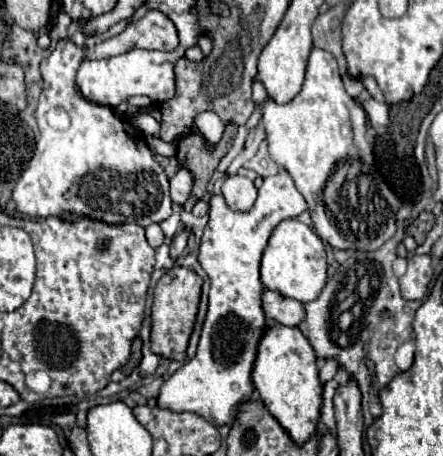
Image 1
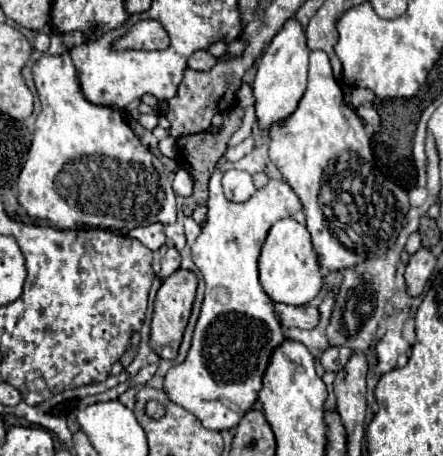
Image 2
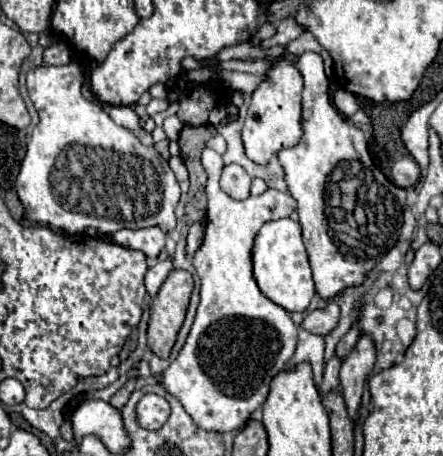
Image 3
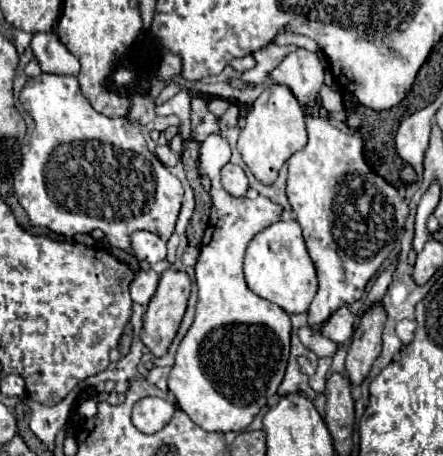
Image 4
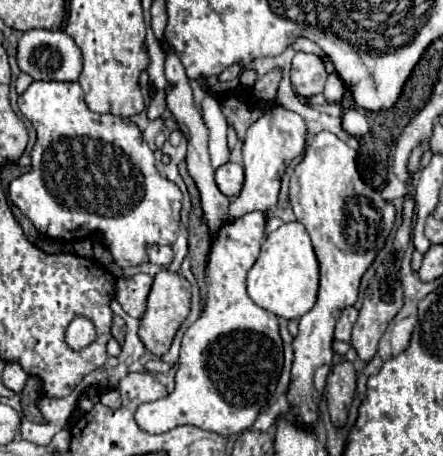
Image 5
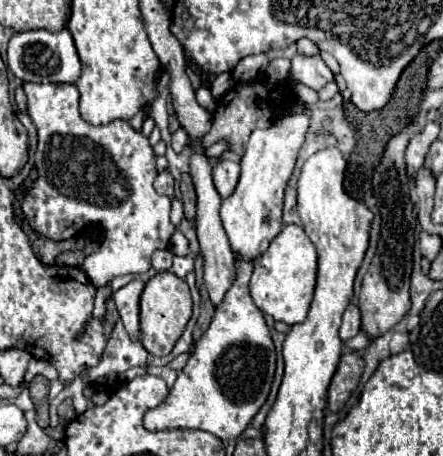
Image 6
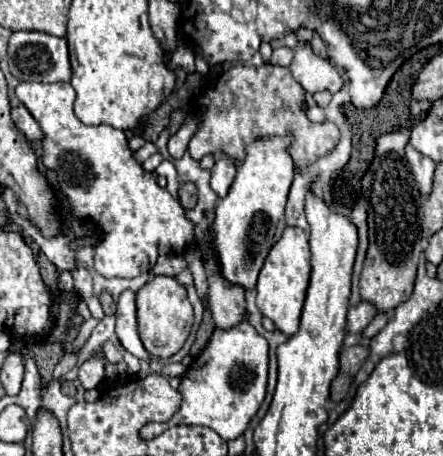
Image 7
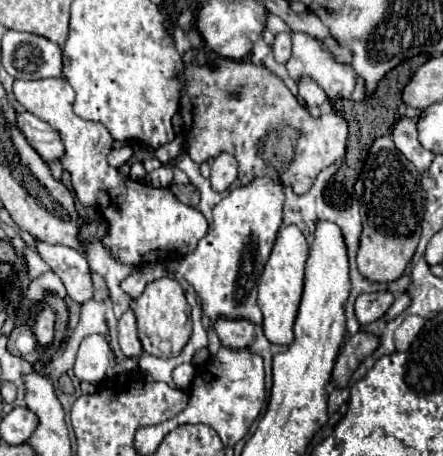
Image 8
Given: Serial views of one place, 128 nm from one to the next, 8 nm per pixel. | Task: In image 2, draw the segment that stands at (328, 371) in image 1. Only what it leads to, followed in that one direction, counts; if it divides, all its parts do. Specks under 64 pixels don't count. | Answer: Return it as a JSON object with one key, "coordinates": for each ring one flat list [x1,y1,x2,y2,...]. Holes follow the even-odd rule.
{"coordinates":[[334,346,334,348,326,348,326,352,320,358,320,366,322,370,330,370,330,372,338,372,340,368,344,368,344,364,348,362,348,358,352,356,352,350,346,346]]}

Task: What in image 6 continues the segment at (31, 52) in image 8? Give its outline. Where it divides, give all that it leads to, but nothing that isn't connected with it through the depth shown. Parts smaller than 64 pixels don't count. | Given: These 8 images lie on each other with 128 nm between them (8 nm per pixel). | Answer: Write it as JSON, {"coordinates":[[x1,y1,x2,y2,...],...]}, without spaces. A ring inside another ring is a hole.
{"coordinates":[[28,30,12,36,8,44,8,66,22,82,68,82,74,84,80,78,82,64,68,30]]}

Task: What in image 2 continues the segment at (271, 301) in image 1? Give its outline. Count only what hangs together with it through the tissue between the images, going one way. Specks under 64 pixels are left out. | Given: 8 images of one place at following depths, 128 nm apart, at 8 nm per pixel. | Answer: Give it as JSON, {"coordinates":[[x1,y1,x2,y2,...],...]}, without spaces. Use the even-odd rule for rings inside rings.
{"coordinates":[[274,302,274,312,282,326,286,328,314,328,318,324,318,310,314,306,290,306]]}

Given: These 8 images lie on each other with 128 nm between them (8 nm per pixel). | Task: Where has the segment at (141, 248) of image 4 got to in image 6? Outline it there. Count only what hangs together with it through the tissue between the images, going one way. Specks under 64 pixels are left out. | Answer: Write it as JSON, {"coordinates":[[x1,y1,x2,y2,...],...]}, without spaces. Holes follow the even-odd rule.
{"coordinates":[[160,250,160,252,154,252,152,254,152,266,162,272,162,270,168,270,172,266,172,252,170,250]]}

